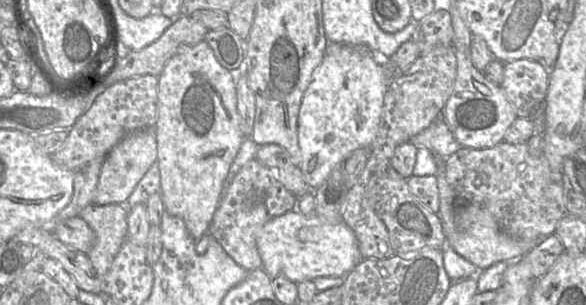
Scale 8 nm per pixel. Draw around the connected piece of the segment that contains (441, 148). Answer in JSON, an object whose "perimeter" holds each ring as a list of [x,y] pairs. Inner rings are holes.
{"perimeter":[[[439,117],[427,129],[411,139],[416,147],[426,147],[440,158],[448,158],[463,147],[449,129],[445,119]]]}

